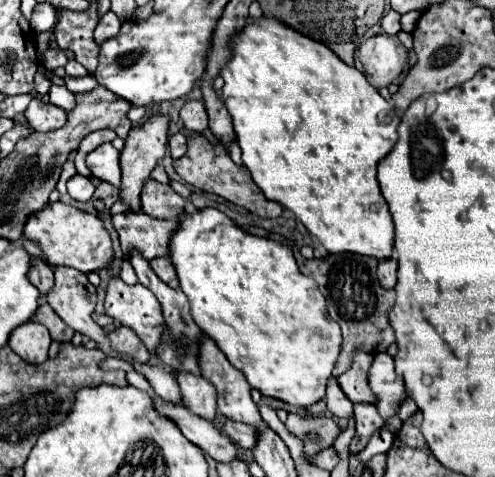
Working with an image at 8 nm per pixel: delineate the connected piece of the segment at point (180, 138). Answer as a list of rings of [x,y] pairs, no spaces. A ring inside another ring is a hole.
[[[176,133],[170,137],[168,145],[170,145],[170,153],[172,153],[172,159],[180,159],[184,153],[186,153],[186,135],[184,133]]]

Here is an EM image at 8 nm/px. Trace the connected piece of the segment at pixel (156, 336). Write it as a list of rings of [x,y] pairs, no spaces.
[[[112,277],[106,287],[104,309],[106,309],[106,315],[110,315],[114,321],[136,331],[136,335],[142,339],[142,343],[148,347],[148,351],[154,353],[154,349],[162,337],[162,331],[164,331],[164,317],[162,317],[158,299],[142,283],[128,285],[120,277]]]

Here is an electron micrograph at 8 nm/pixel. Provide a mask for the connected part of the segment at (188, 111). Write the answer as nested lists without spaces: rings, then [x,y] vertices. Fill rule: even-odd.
[[[188,101],[180,109],[180,119],[184,121],[184,129],[192,133],[202,133],[208,127],[208,115],[202,101]]]

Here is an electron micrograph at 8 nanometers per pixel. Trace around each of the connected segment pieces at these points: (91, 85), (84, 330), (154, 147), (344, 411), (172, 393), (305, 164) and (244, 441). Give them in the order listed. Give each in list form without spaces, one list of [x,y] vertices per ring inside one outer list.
[[[66,75],[66,77],[64,77],[64,81],[66,81],[66,87],[68,87],[72,93],[86,93],[86,91],[92,91],[92,89],[96,89],[96,87],[98,87],[98,83],[96,83],[96,77],[94,77],[94,75],[80,77],[80,79],[76,79],[76,81],[72,81],[72,77],[70,77],[70,75]]]
[[[56,267],[54,269],[54,287],[52,291],[48,291],[48,295],[44,295],[44,299],[48,301],[48,305],[56,311],[56,315],[68,325],[72,327],[74,331],[90,337],[92,341],[98,343],[98,347],[108,355],[108,357],[114,357],[114,351],[108,347],[108,335],[102,327],[98,327],[92,319],[92,313],[94,313],[94,307],[96,307],[96,289],[94,285],[88,281],[88,277],[82,273],[82,271],[76,271],[76,269],[70,269],[70,267]]]
[[[150,117],[142,125],[136,125],[130,135],[124,141],[124,149],[120,151],[120,167],[122,167],[122,187],[118,201],[126,203],[130,209],[128,213],[140,213],[140,191],[144,185],[144,179],[150,177],[152,169],[160,163],[160,159],[166,153],[166,141],[168,141],[168,119],[166,117]]]
[[[332,377],[328,381],[328,387],[326,387],[326,405],[328,405],[328,411],[334,415],[334,417],[350,417],[352,415],[352,403],[350,399],[340,391],[340,385],[336,381],[336,377]]]
[[[130,361],[130,363],[134,365],[136,371],[140,371],[142,375],[146,375],[146,379],[150,381],[150,385],[154,387],[154,391],[162,399],[172,401],[172,403],[178,403],[180,401],[180,389],[178,389],[178,383],[176,383],[176,379],[174,379],[172,373],[168,373],[162,367],[152,367],[152,365],[136,363],[136,361]]]
[[[260,17],[254,23],[246,23],[242,31],[234,33],[228,39],[228,47],[230,47],[232,55],[226,61],[226,65],[220,69],[220,77],[224,79],[222,101],[224,101],[224,105],[226,105],[226,109],[232,117],[236,141],[242,149],[242,161],[244,161],[246,169],[252,173],[254,183],[264,191],[264,195],[268,195],[268,199],[278,201],[282,207],[288,207],[304,223],[304,227],[314,237],[318,237],[318,241],[326,247],[328,253],[352,251],[352,253],[360,253],[360,255],[388,259],[390,253],[392,253],[392,245],[394,245],[394,223],[392,223],[392,219],[386,219],[386,201],[382,201],[382,193],[378,189],[376,165],[392,149],[392,145],[398,139],[396,127],[400,125],[400,117],[396,115],[394,107],[386,99],[380,97],[378,89],[368,83],[368,79],[362,71],[346,65],[326,45],[322,45],[318,41],[312,41],[306,35],[300,35],[300,33],[292,31],[290,27],[284,27],[276,17]]]
[[[224,419],[222,431],[224,431],[224,435],[228,435],[232,439],[232,443],[236,443],[242,449],[252,449],[256,443],[256,431],[250,425],[236,423],[232,419]]]

